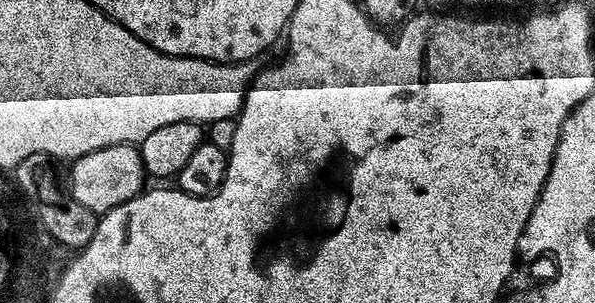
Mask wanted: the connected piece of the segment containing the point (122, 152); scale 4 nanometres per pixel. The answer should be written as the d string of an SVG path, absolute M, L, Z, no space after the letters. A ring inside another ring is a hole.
M132 143L107 145L107 149L95 149L91 153L80 155L78 159L72 160L70 167L73 168L69 171L68 194L72 195L75 201L79 201L79 205L83 205L98 217L131 201L147 187L141 152Z

